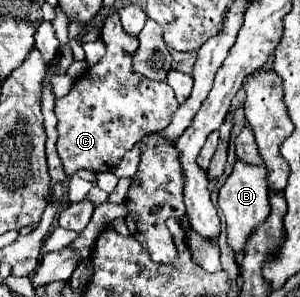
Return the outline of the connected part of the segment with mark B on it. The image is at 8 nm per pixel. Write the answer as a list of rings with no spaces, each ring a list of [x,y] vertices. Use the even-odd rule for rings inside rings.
[[[235,162],[233,172],[227,176],[225,184],[219,188],[219,208],[225,214],[227,222],[227,242],[237,258],[241,258],[245,242],[255,226],[267,220],[269,216],[269,186],[267,186],[267,170],[263,166],[251,166],[247,162]]]

